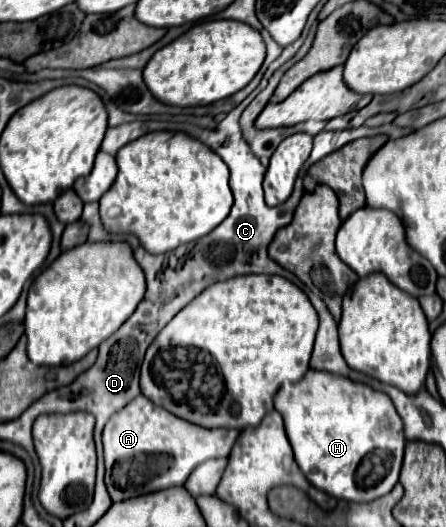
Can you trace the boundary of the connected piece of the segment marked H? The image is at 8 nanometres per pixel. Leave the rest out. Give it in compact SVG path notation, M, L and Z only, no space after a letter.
M310 369L302 381L280 387L274 407L284 417L298 467L316 489L336 499L368 503L390 493L398 483L406 441L388 395L346 377Z

